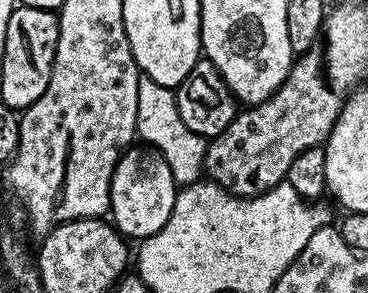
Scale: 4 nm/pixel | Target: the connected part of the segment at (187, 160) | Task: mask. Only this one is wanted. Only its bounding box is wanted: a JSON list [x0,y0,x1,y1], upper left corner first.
[136,75,208,185]

